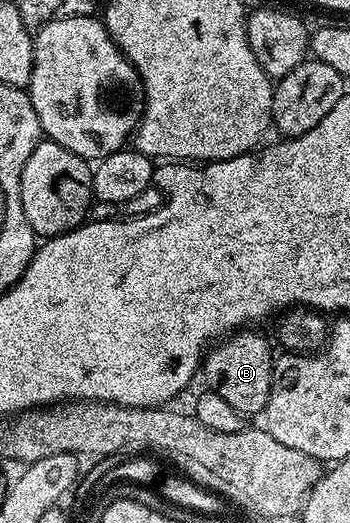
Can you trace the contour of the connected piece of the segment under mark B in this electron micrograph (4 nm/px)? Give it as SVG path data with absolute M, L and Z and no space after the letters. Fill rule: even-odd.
M236 330L220 339L204 355L201 365L202 375L207 375L215 383L212 385L223 393L225 402L229 402L229 406L233 406L245 418L251 418L258 412L259 415L266 413L275 369L276 353L271 352L270 342L255 331L259 330Z

